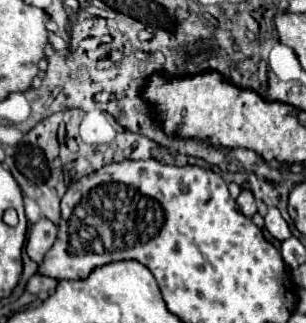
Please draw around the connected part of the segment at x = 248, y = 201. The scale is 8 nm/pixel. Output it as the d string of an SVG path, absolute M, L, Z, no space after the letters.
M243 189L241 195L237 197L237 209L245 215L245 217L253 217L257 213L257 205L255 205L255 197L251 191Z

